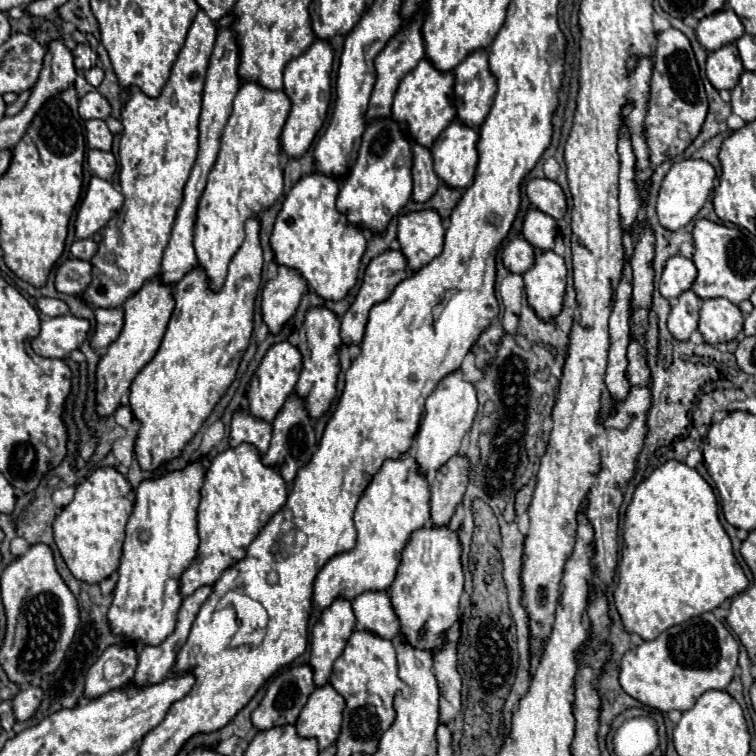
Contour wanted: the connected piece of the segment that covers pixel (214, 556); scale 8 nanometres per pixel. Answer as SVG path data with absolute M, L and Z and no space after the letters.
M240 444L214 456L204 474L198 506L200 546L190 568L182 574L180 590L192 594L204 584L214 584L220 574L242 560L250 542L260 534L266 522L286 504L288 484L280 476L278 466L266 466L260 452L252 444Z

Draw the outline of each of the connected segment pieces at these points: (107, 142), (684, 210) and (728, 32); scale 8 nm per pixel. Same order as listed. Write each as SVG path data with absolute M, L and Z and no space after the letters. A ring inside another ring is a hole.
M88 120L86 138L88 138L88 146L96 150L110 150L112 146L112 132L108 130L104 120Z
M688 158L688 160L674 162L662 180L658 202L656 202L660 224L664 224L664 228L668 228L668 230L684 228L704 206L706 198L710 196L710 192L714 188L714 178L716 178L716 172L714 172L712 164L706 160Z
M724 8L716 14L706 16L704 20L700 20L696 28L698 42L706 52L714 52L724 44L736 42L742 34L744 34L744 26L736 16L736 12L732 12L732 8Z

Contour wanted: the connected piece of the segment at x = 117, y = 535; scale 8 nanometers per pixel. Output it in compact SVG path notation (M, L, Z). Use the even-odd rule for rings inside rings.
M98 468L76 486L74 500L56 516L52 524L56 546L78 580L98 584L118 568L126 522L132 514L132 500L128 498L130 490L132 486L116 468Z

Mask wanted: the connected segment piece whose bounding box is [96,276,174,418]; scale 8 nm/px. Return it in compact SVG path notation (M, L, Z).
M160 276L148 280L140 292L124 304L124 328L120 336L108 346L106 354L100 358L96 368L96 414L100 418L108 418L122 404L122 396L128 392L136 374L154 358L162 336L166 332L170 314L174 310L172 288L164 286Z

